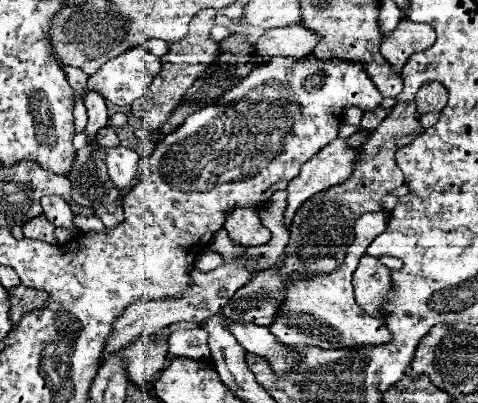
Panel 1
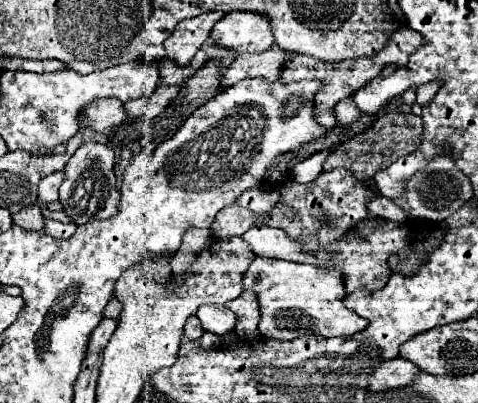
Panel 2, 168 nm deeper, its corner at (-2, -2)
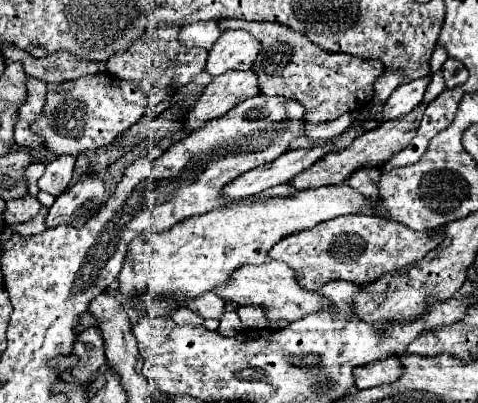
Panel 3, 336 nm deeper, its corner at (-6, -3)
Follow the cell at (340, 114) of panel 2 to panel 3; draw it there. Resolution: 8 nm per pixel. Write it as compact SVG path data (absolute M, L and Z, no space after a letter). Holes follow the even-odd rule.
M343 115L343 119L335 119L335 123L321 123L321 125L305 125L305 135L309 139L331 139L347 129L351 123L351 115Z

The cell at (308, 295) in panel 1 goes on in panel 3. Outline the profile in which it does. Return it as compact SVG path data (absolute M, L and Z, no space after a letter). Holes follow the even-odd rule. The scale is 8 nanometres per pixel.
M267 261L263 265L243 265L231 275L231 283L227 287L215 289L215 293L235 307L241 307L243 303L255 303L261 305L267 311L267 321L271 327L279 319L287 319L289 323L303 319L303 315L309 315L311 311L319 311L329 307L327 301L319 293L311 293L307 289L301 289L299 283L295 283L295 273L283 263L283 261Z

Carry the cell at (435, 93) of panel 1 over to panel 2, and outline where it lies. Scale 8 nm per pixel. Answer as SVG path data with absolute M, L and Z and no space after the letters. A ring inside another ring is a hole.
M437 82L419 86L419 88L417 88L417 104L419 104L419 106L429 106L429 102L435 98L437 90L439 90L439 84L437 84Z

